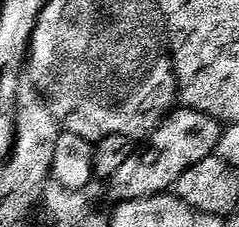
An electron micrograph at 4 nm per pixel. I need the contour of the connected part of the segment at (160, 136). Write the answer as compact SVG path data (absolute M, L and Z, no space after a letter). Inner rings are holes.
M175 107L150 133L145 141L146 149L132 153L128 162L124 162L124 166L120 166L120 170L116 170L116 174L108 181L111 198L114 202L125 202L169 193L184 170L192 170L196 162L204 162L204 158L217 153L223 127L222 121L197 112L195 108Z

